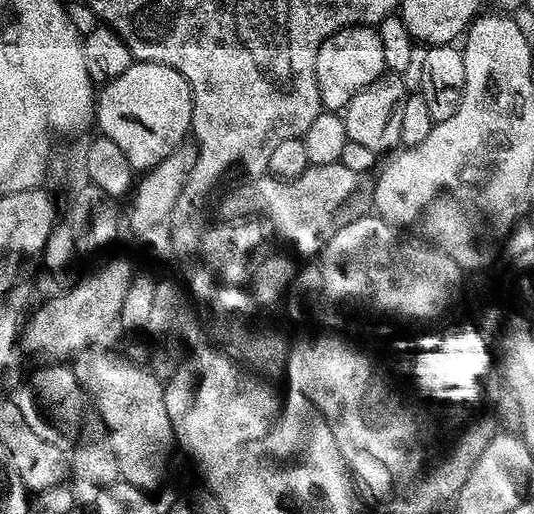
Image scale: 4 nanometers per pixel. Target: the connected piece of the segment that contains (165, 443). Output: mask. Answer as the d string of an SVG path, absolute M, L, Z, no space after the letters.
M87 348L74 355L74 375L82 385L83 395L94 401L93 413L108 428L121 481L136 484L136 488L147 492L155 492L169 480L176 455L163 379L157 378L149 369L142 367L141 370L139 363L127 358L125 353L98 349Z

